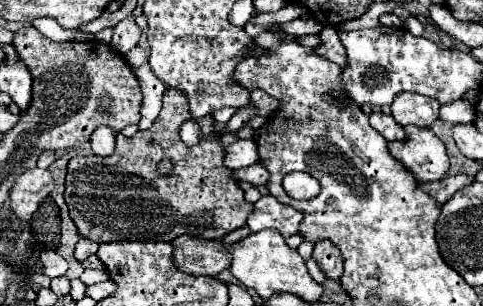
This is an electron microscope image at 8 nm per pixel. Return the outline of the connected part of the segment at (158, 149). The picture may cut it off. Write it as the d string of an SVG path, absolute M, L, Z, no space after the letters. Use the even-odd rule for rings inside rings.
M169 88L163 94L163 108L155 124L139 132L133 138L117 136L117 148L111 156L85 156L85 158L71 158L67 166L67 188L65 188L65 202L69 206L69 216L75 222L77 234L81 238L93 240L97 244L119 242L119 240L161 240L173 242L177 236L187 234L203 240L219 240L227 232L241 228L253 210L253 204L247 204L243 198L243 190L239 188L237 180L231 178L231 170L223 166L223 146L217 138L217 130L213 128L213 116L205 116L195 120L201 126L201 140L195 146L187 146L179 130L183 122L191 120L189 102L185 100L183 92ZM163 158L171 158L175 162L171 176L157 174L157 164Z

